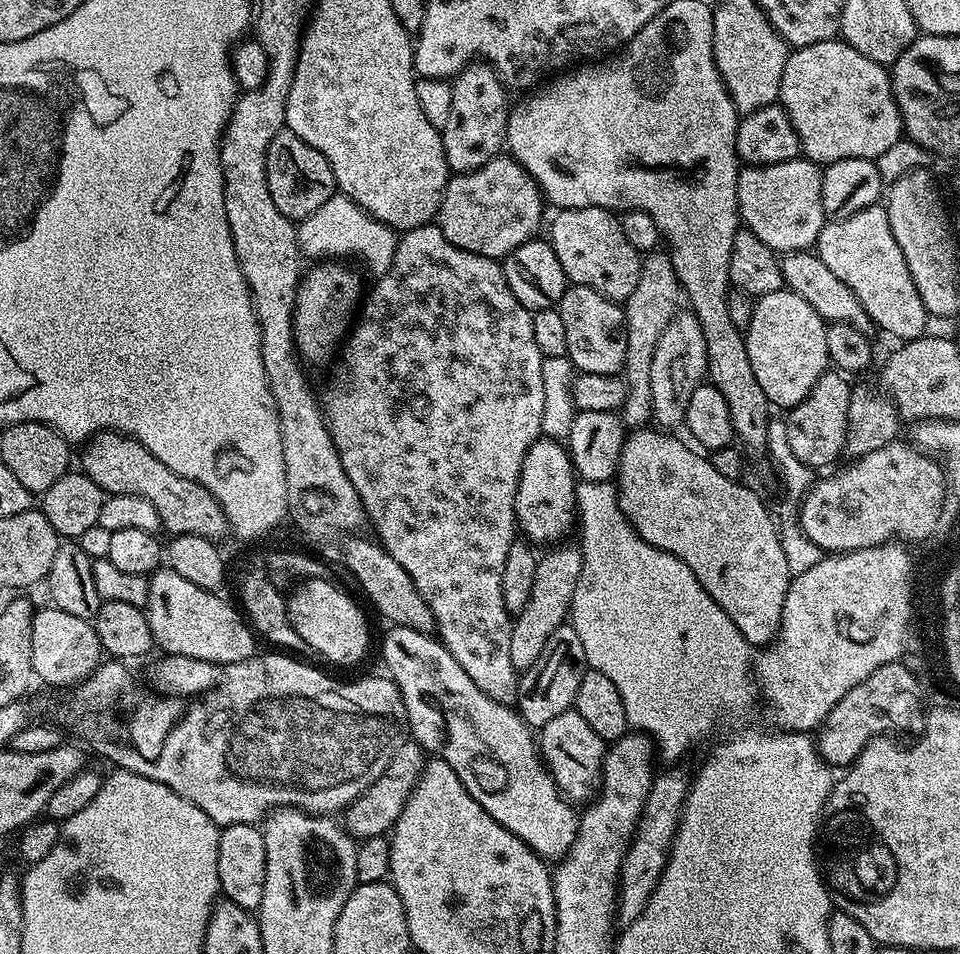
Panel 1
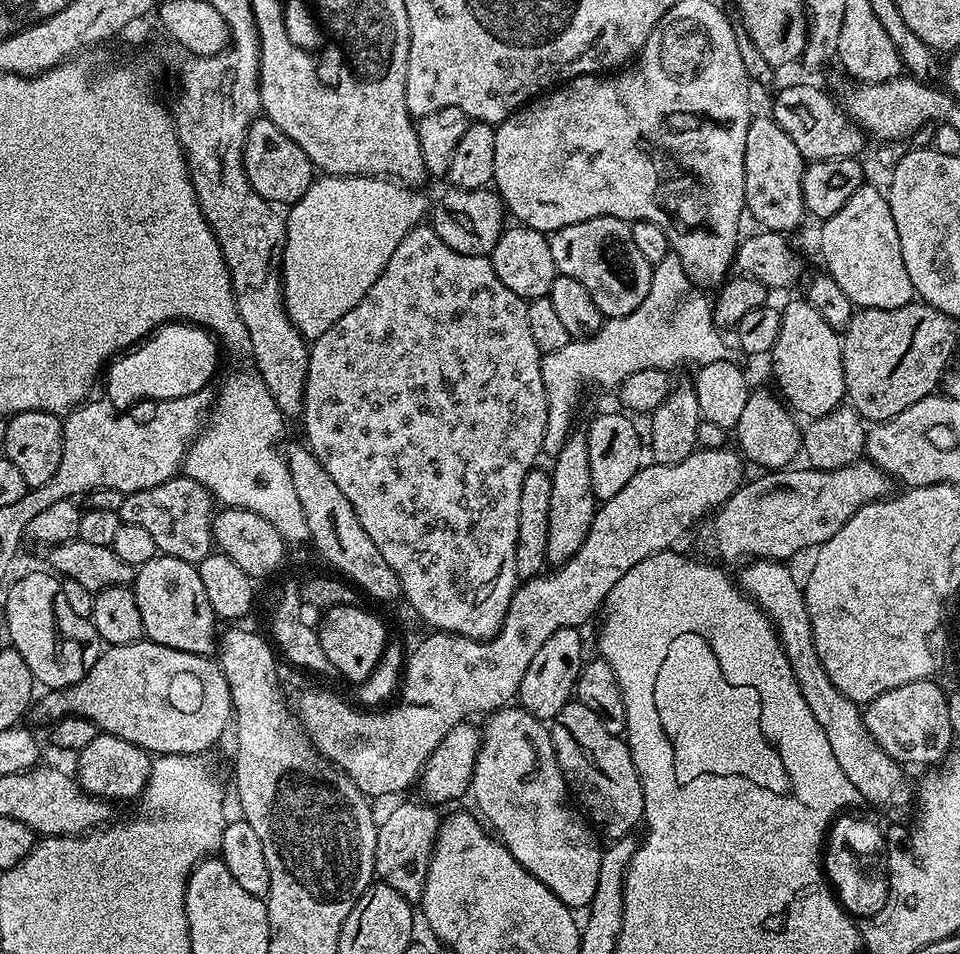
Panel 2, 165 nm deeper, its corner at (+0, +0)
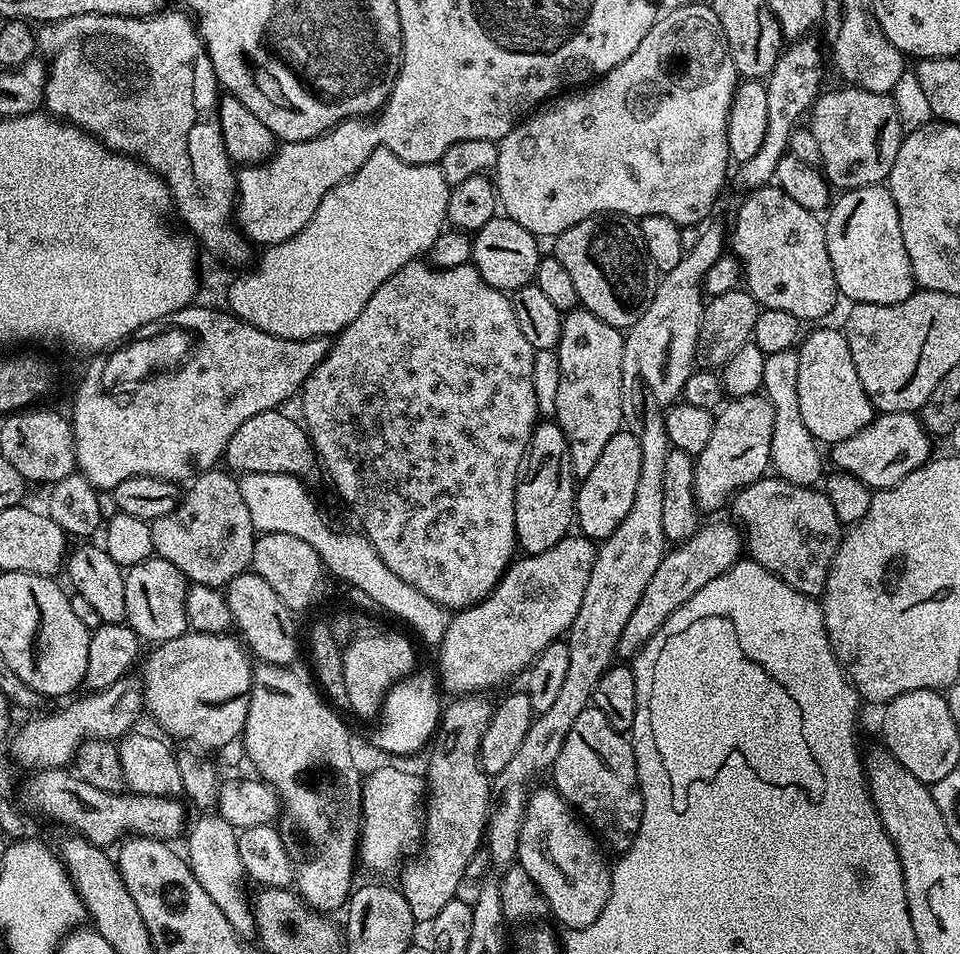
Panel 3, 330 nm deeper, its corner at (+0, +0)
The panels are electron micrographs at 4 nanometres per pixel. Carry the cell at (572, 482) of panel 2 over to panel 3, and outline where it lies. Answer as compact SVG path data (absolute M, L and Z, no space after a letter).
M577 306L564 316L560 343L554 351L558 358L560 373L558 374L558 398L554 422L566 434L566 446L570 450L572 472L583 478L594 470L606 442L614 438L622 430L624 415L622 414L622 350L624 349L624 332L619 328L602 322L593 312Z

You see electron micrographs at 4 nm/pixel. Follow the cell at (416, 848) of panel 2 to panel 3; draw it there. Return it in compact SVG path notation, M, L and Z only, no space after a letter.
M464 694L453 699L456 701L443 709L439 731L430 744L432 753L428 756L428 772L426 771L426 788L430 795L426 800L424 835L418 851L403 865L398 881L401 894L406 898L406 902L410 902L410 914L414 914L418 922L431 922L438 918L438 913L446 907L446 902L457 899L459 892L456 891L459 890L476 851L479 848L481 851L486 840L492 781L480 765L480 747L482 734L486 734L486 726L494 711L493 701L488 701L488 698L484 694Z

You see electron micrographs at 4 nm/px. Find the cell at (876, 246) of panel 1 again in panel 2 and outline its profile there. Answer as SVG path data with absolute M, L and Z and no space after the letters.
M865 182L838 214L823 221L819 227L820 252L828 267L825 268L827 275L838 282L842 294L846 294L857 309L897 308L913 303L912 283L910 274L906 274L906 262L902 262L902 246L894 226L894 214L881 189L879 192L872 182Z

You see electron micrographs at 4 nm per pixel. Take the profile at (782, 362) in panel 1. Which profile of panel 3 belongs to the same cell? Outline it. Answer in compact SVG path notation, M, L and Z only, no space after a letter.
M824 326L813 327L816 329L798 344L798 401L807 430L821 445L831 446L858 434L874 418L874 409L862 382L858 382L843 331L820 327Z

